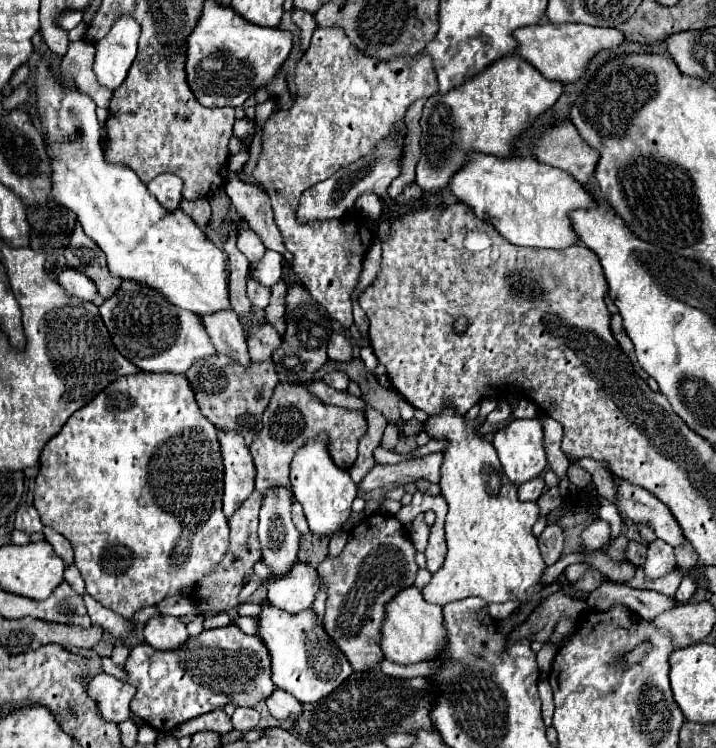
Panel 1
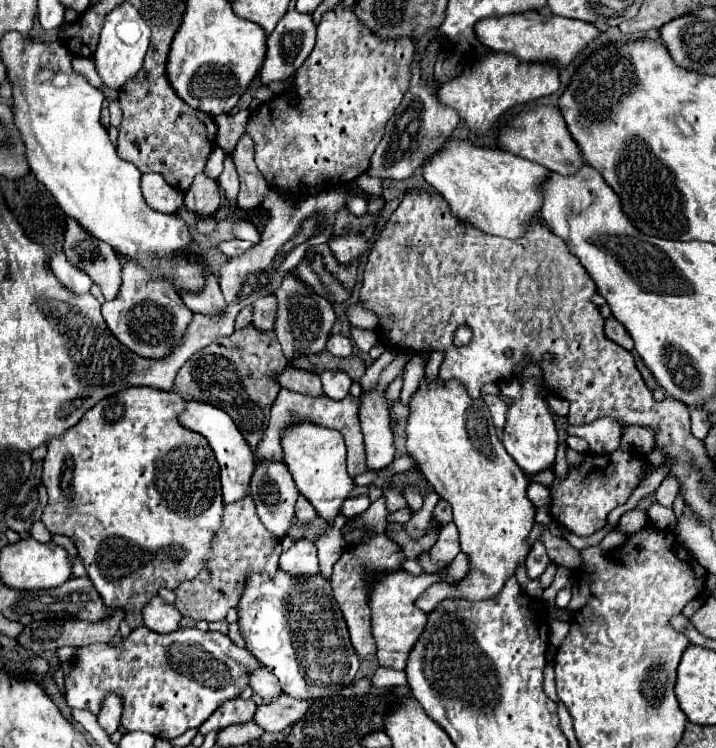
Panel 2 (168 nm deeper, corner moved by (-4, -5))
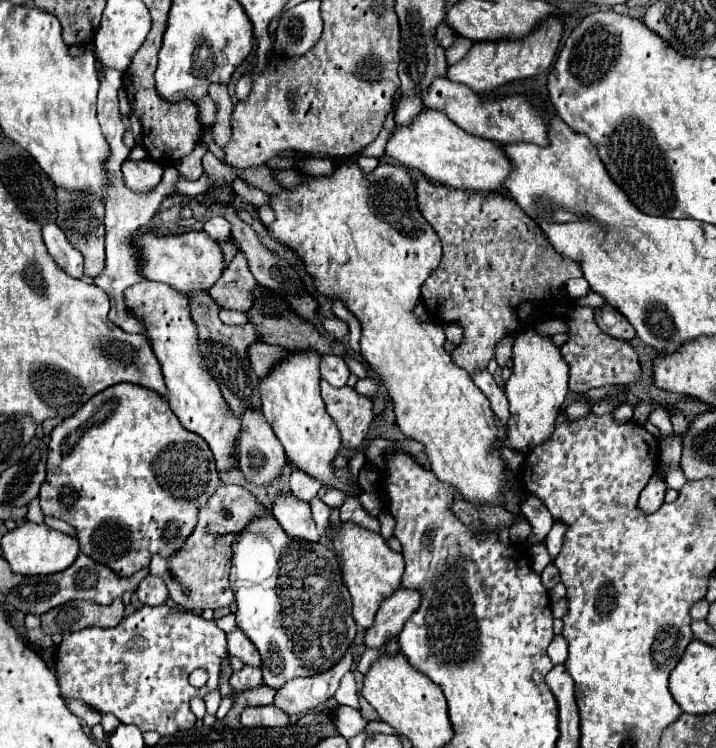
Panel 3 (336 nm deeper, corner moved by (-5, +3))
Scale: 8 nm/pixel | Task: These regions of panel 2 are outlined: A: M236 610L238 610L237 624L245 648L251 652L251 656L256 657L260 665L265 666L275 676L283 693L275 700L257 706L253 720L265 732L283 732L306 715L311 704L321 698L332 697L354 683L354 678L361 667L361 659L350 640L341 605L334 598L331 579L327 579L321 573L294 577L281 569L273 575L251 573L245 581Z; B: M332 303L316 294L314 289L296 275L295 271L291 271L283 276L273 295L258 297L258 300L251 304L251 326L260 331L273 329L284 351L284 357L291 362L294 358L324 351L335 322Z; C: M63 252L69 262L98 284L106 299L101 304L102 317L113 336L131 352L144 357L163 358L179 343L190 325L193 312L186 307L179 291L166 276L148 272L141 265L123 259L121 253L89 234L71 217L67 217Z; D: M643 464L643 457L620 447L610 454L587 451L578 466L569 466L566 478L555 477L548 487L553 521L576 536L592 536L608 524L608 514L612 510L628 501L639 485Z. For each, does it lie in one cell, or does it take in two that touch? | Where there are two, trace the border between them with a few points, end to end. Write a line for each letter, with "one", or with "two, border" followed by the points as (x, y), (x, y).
A: two, border (283, 694), (301, 698), (307, 696), (321, 697)
B: two, border (274, 295), (276, 309), (274, 312), (273, 329)
C: two, border (117, 253), (121, 261), (121, 282), (113, 298), (106, 301)
D: one

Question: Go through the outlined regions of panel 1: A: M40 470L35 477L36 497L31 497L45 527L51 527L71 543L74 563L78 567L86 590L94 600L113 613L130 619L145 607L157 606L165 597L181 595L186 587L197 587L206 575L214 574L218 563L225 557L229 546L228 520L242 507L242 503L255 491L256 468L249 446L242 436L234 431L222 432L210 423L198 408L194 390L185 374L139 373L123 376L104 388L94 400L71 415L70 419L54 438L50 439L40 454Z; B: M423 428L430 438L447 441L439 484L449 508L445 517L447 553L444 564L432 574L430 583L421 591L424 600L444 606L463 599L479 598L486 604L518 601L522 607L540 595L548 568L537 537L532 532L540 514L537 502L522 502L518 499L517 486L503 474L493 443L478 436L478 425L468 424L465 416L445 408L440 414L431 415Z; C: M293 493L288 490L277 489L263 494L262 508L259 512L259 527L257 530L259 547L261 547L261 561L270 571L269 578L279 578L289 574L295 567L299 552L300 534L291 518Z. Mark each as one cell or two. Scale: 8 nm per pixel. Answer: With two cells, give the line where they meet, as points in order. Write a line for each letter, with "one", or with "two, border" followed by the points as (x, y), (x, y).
A: two, border (218, 430), (216, 433), (217, 441), (220, 445), (223, 463), (222, 511), (229, 519)
B: one
C: one

